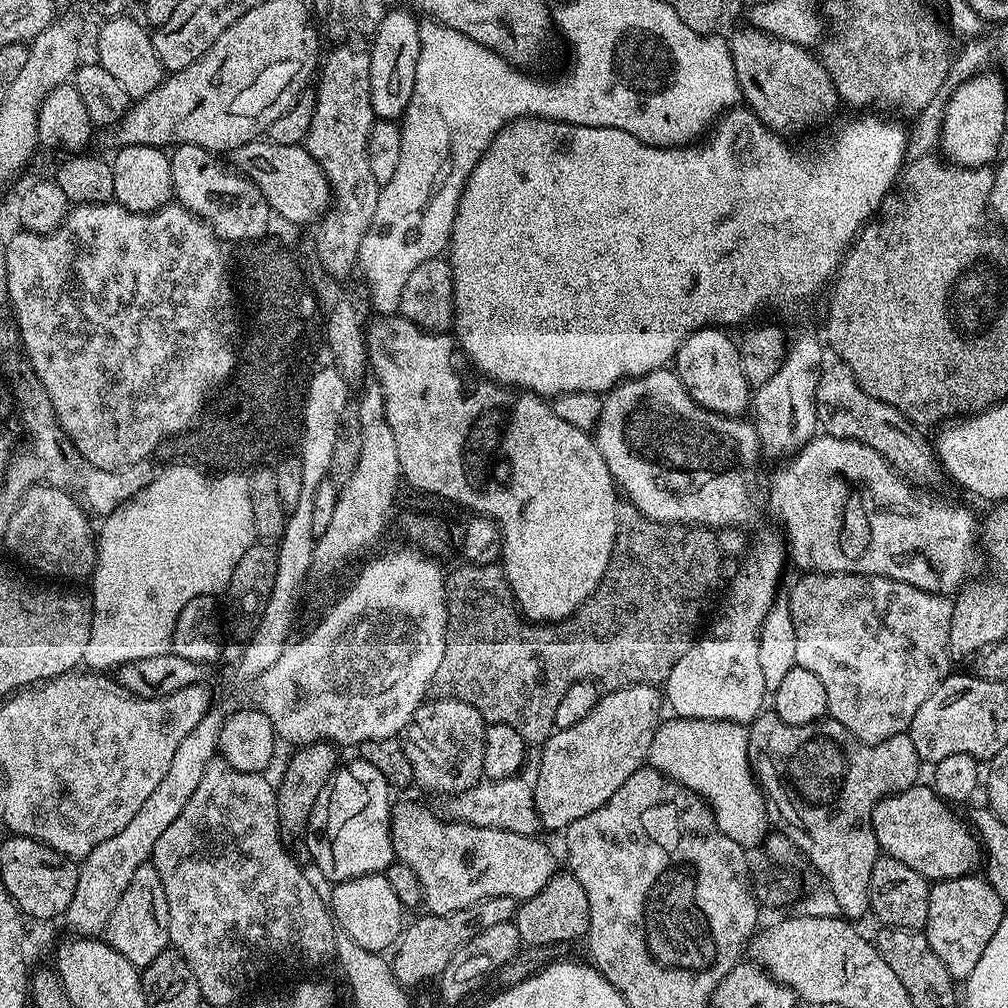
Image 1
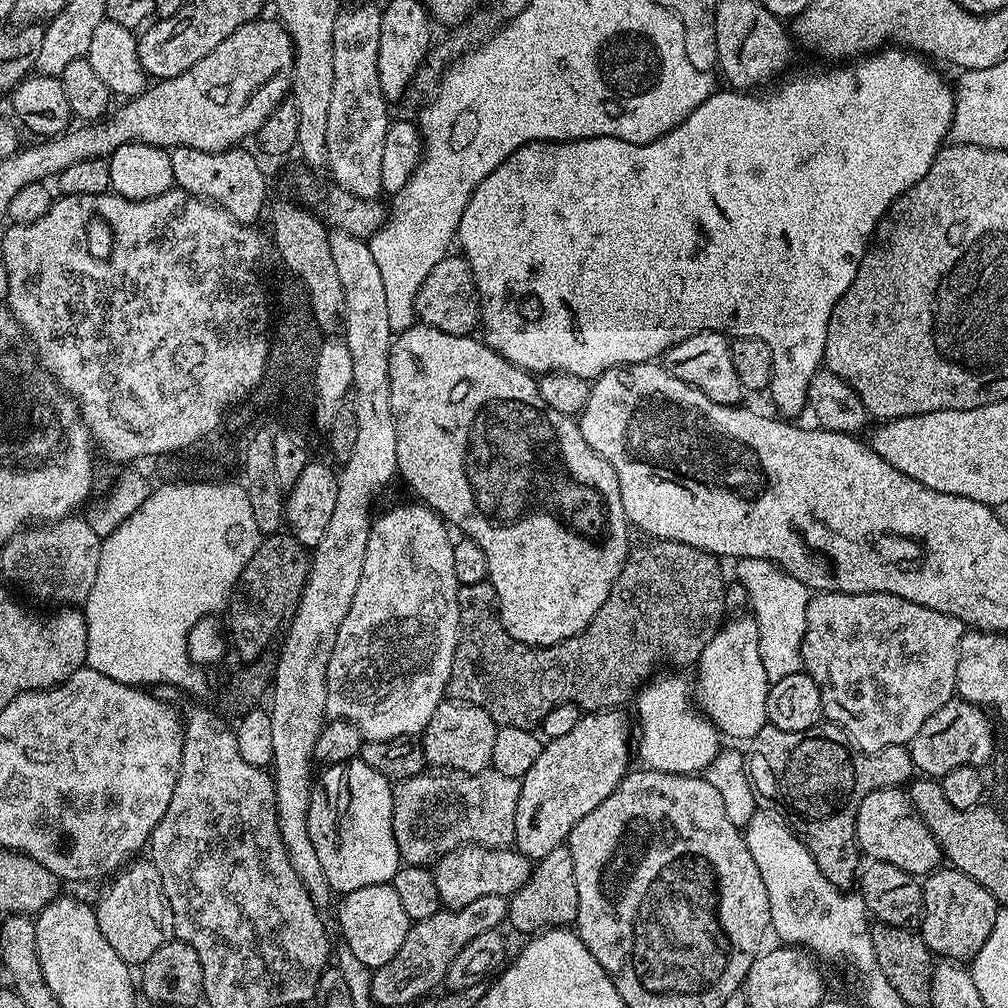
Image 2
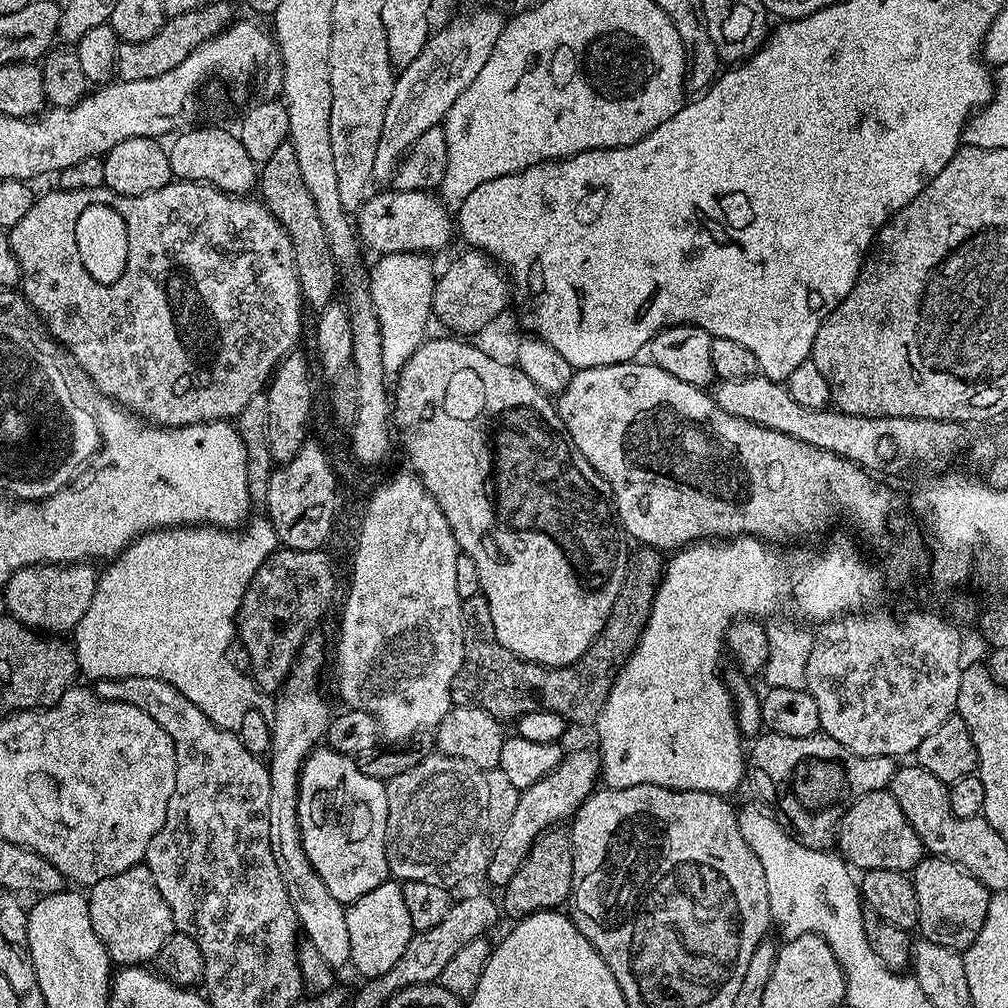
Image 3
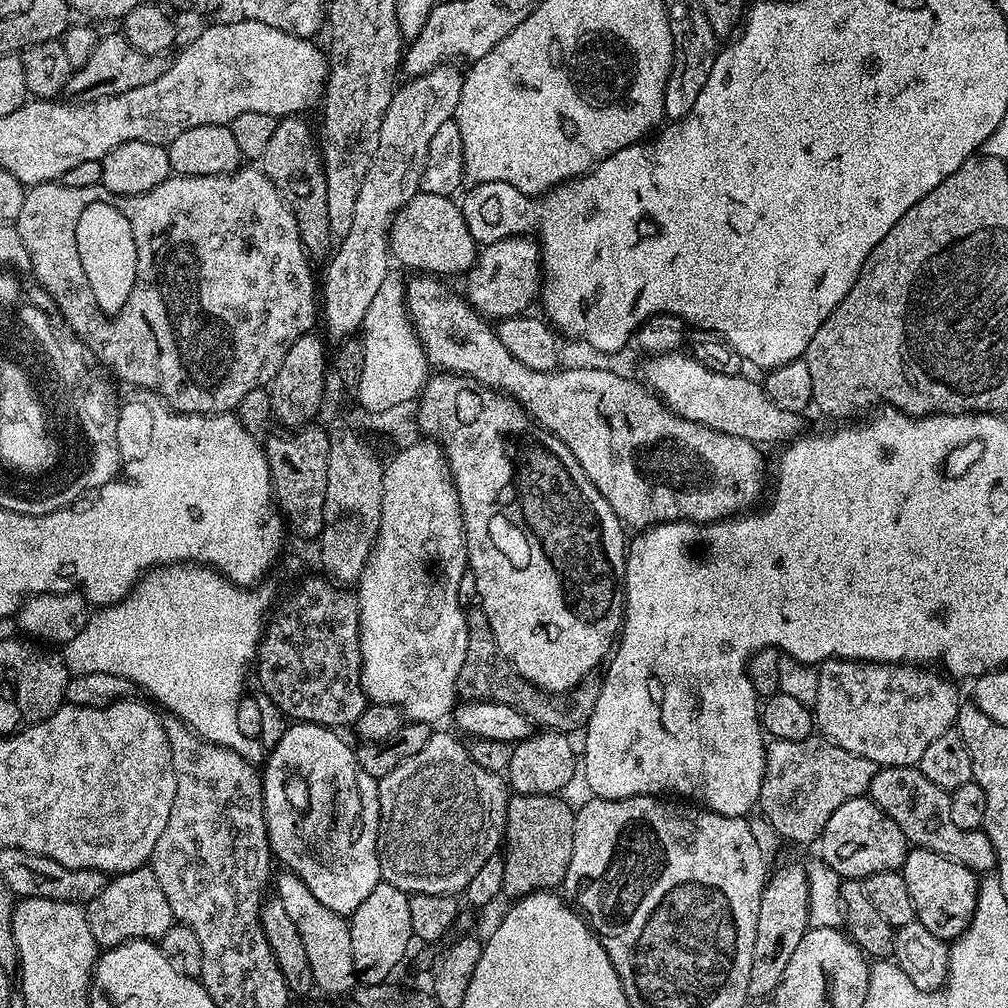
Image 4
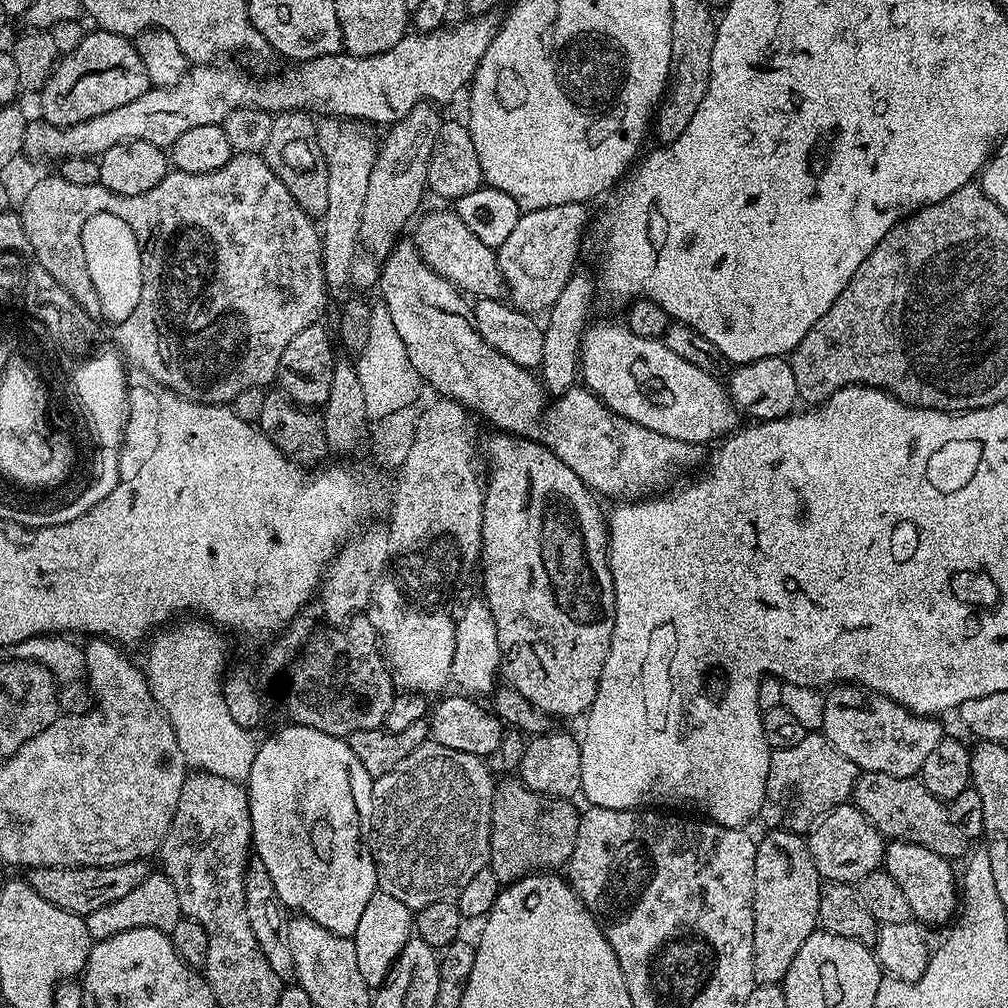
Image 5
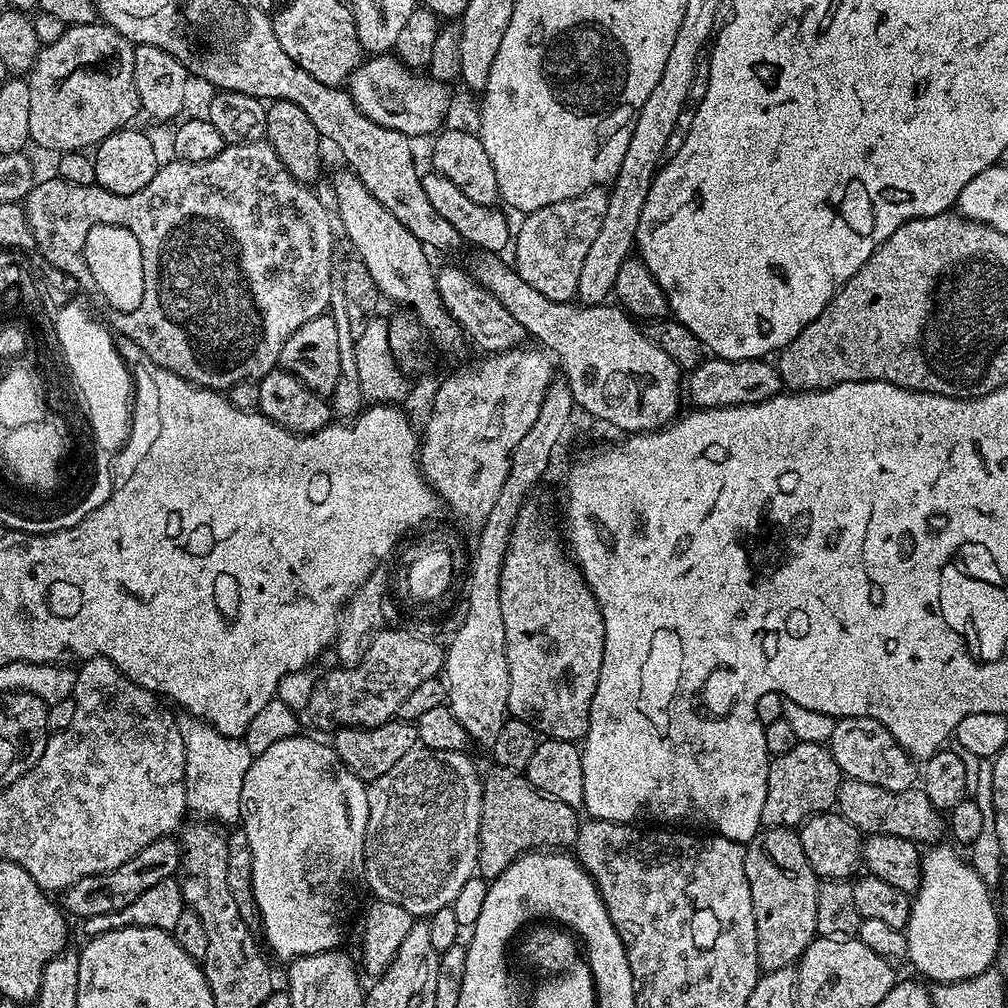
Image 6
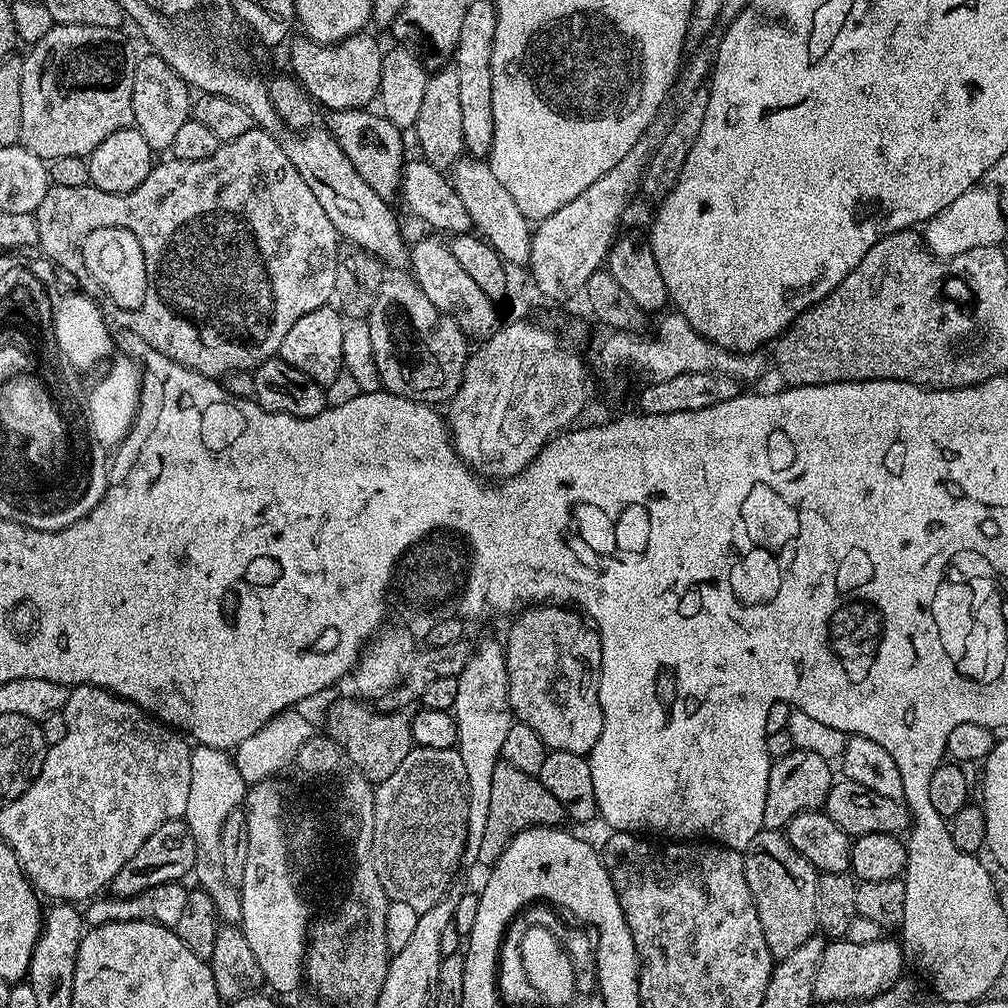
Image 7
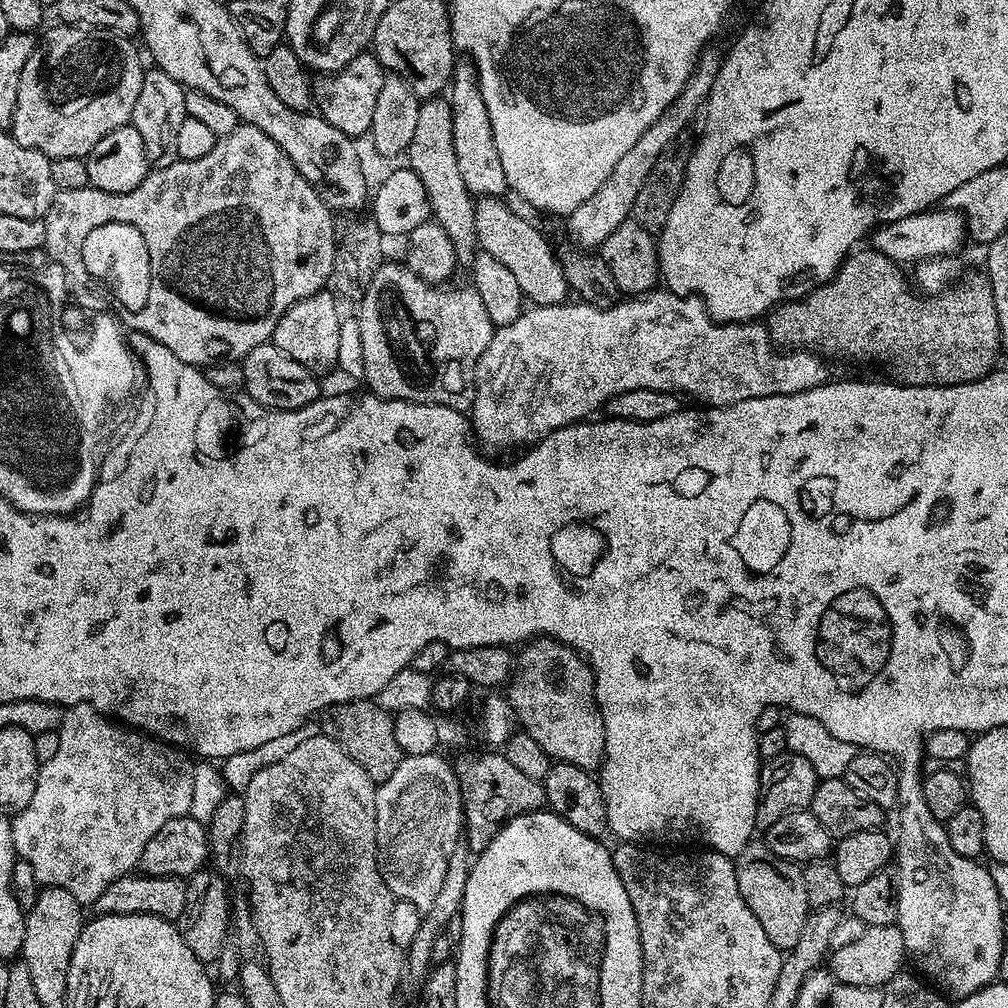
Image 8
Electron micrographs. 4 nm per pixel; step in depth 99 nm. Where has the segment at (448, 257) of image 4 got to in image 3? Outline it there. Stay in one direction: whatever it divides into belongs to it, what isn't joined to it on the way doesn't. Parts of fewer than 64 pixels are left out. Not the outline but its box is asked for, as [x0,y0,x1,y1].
[354,190,454,256]

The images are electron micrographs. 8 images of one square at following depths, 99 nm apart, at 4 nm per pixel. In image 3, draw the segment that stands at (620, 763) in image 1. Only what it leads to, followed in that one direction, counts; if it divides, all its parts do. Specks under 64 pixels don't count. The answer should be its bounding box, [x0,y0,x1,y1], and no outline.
[486,751,601,886]

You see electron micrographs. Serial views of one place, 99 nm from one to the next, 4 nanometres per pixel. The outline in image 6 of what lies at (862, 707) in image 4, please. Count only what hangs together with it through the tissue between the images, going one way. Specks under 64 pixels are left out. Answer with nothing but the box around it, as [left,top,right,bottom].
[830,716,917,792]

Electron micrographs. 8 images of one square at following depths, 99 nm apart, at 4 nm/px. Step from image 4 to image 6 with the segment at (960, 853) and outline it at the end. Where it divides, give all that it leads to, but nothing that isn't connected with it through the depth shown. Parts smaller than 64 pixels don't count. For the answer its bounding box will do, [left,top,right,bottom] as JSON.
[835,778,946,846]

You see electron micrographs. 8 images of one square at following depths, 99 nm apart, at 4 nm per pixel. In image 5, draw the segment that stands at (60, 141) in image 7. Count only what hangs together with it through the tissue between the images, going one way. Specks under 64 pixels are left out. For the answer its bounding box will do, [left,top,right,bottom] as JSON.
[38,30,149,128]

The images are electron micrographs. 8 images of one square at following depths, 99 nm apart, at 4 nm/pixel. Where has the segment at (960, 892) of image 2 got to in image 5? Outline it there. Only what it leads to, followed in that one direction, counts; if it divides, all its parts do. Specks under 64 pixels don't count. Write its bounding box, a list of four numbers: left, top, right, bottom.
[883,840,958,925]

